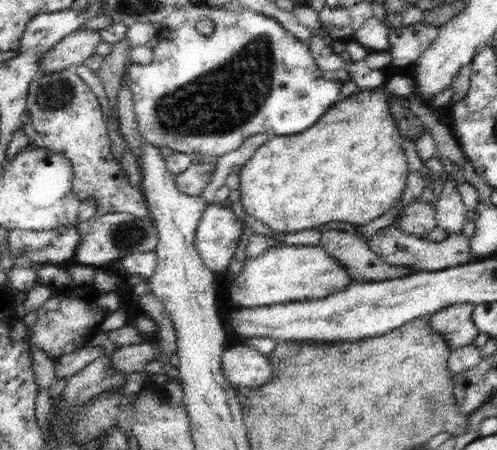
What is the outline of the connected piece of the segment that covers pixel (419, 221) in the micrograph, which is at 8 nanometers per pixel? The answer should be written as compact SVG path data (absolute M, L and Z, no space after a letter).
M414 201L406 210L404 216L398 222L398 228L402 232L422 237L426 232L436 228L436 207L434 203Z

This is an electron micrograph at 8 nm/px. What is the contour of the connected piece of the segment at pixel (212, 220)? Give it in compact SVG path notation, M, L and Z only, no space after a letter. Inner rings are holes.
M214 202L204 209L195 232L194 246L213 273L227 270L242 229L242 221L230 206Z

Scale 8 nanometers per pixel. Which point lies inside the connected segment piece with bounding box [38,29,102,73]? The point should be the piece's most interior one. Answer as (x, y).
(73, 50)

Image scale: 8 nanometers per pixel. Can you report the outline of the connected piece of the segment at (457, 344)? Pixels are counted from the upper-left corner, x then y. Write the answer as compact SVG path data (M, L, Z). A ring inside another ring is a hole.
M452 304L431 316L430 327L433 332L444 336L452 352L468 344L474 344L475 338L480 335L472 322L475 306L476 304Z

